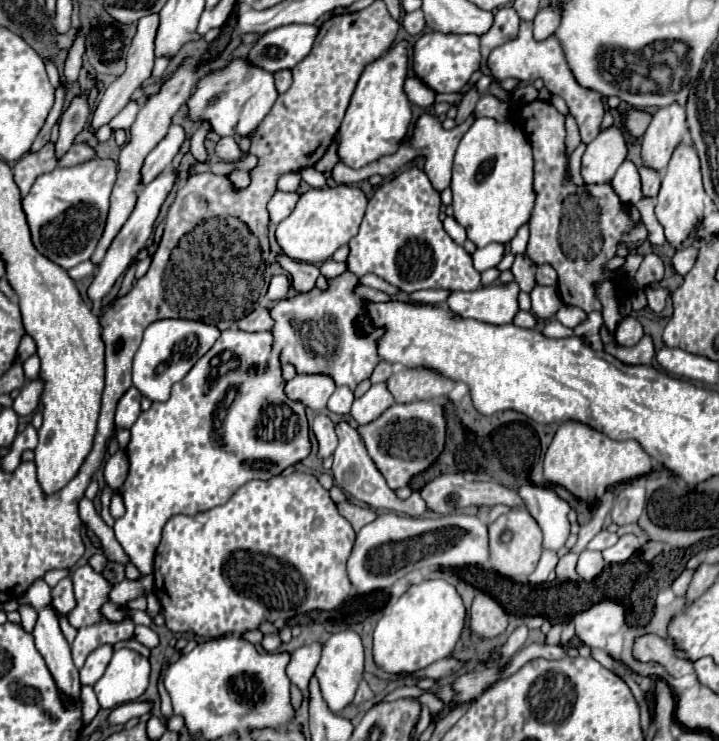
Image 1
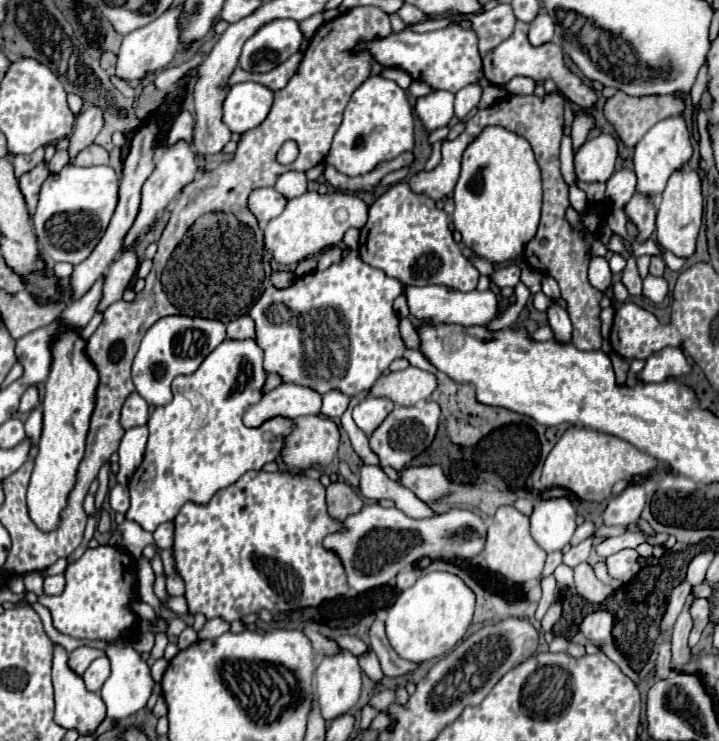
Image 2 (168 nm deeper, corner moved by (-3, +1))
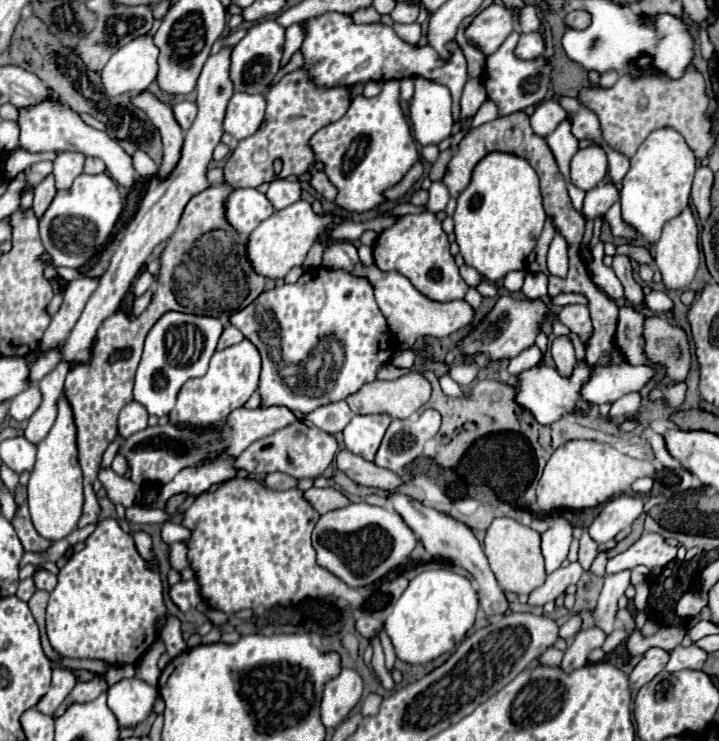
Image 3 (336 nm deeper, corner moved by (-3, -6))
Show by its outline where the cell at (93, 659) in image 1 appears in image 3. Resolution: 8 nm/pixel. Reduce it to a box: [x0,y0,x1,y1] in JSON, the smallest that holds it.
[53,676,107,718]

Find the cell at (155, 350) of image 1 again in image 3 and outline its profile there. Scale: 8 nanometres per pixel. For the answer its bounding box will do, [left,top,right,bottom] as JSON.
[135,312,223,416]

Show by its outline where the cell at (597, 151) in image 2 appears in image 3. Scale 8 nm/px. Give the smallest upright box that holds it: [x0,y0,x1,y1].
[571,146,607,190]

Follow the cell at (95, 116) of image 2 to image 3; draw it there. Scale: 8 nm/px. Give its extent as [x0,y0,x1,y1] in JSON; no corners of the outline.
[53,152,85,190]

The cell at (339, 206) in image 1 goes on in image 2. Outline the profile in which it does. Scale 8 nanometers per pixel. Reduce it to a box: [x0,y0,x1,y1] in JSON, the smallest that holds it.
[265,191,367,265]

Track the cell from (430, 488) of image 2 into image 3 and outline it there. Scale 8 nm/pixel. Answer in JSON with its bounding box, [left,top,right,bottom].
[335,450,401,490]

